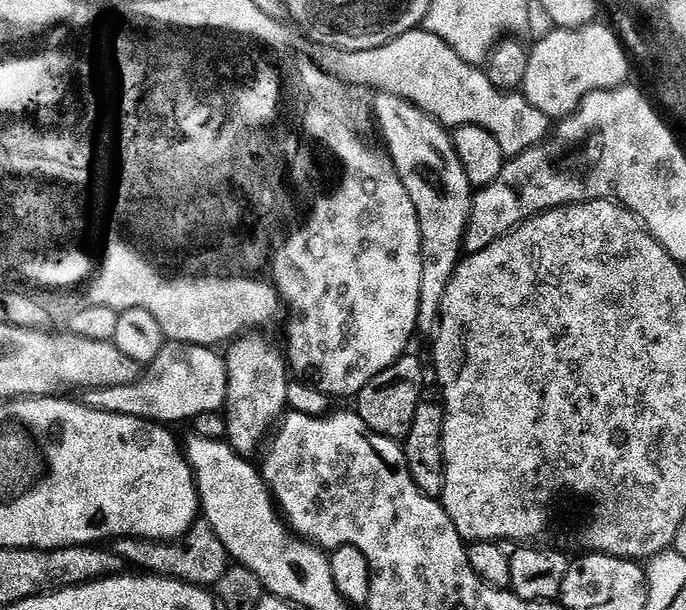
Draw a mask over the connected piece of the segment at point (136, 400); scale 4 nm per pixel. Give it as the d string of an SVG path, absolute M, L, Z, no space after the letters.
M169 343L133 384L85 391L83 403L94 410L139 416L141 420L161 426L173 426L183 420L192 422L196 416L207 412L219 413L228 402L228 365L225 357L218 353L202 345Z

